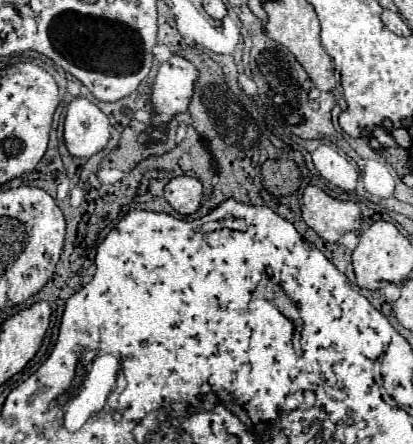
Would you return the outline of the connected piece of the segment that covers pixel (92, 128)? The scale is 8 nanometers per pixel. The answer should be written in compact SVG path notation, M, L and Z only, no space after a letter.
M74 98L68 106L66 106L66 122L64 122L64 142L68 140L68 152L72 156L78 158L90 158L92 154L100 152L110 138L110 124L106 114L94 106L90 100L86 98Z

